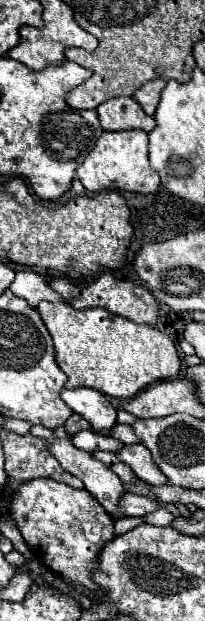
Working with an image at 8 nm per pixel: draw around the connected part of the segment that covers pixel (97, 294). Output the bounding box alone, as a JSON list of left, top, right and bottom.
[51,272,159,326]

